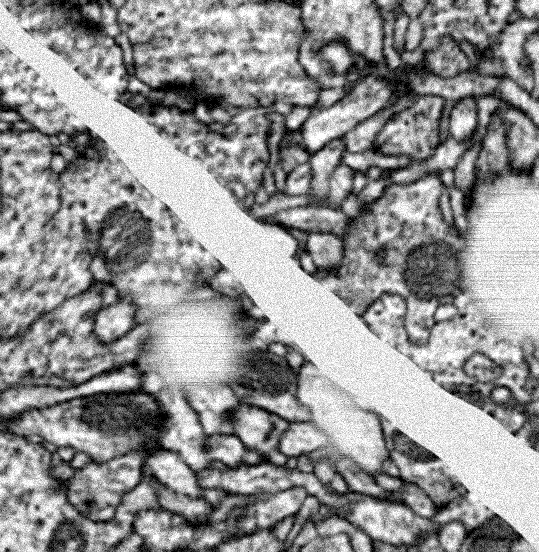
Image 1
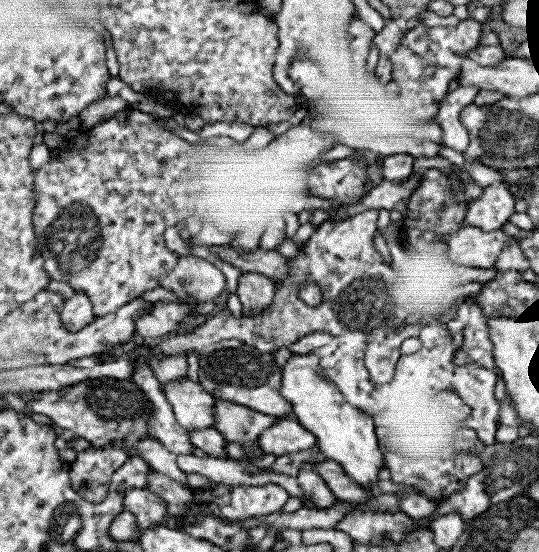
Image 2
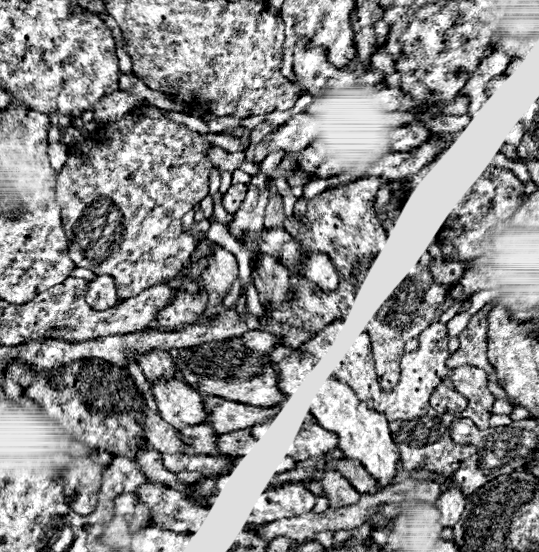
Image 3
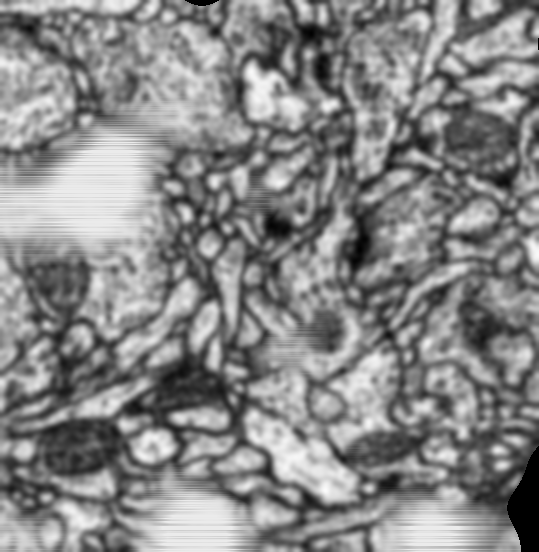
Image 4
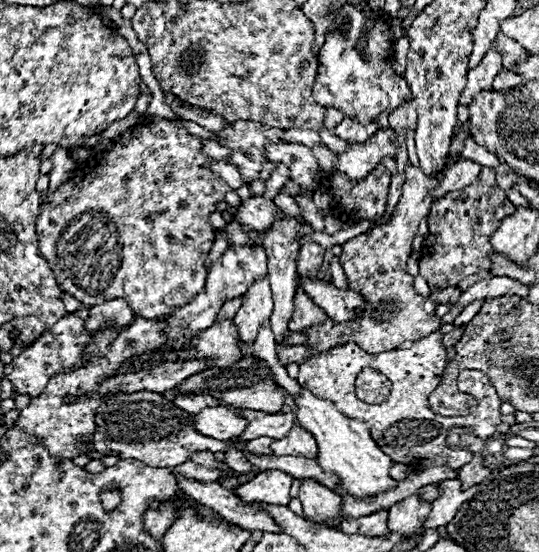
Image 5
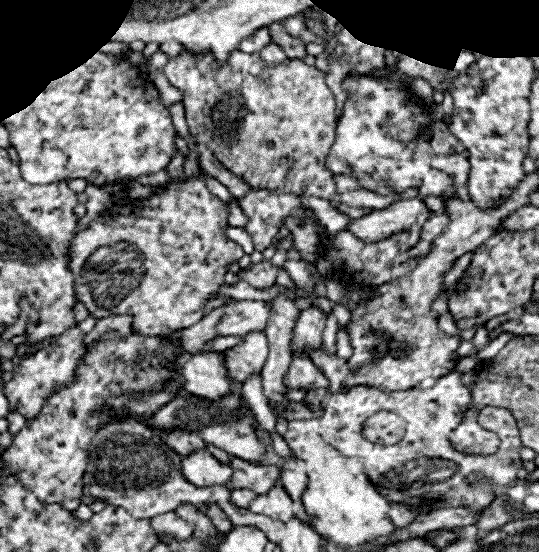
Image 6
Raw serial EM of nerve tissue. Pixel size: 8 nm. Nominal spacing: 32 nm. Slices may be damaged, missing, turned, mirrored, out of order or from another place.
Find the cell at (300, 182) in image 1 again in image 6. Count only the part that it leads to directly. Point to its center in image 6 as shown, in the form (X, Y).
(261, 276)

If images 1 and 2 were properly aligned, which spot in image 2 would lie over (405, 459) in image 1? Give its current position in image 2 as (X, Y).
(398, 460)

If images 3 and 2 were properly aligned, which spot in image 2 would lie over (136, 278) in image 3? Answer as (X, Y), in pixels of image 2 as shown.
(116, 291)

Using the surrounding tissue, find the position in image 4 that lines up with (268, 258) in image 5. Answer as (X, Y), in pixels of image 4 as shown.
(218, 283)

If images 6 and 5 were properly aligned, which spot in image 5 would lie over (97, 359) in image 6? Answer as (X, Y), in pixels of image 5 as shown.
(101, 343)

